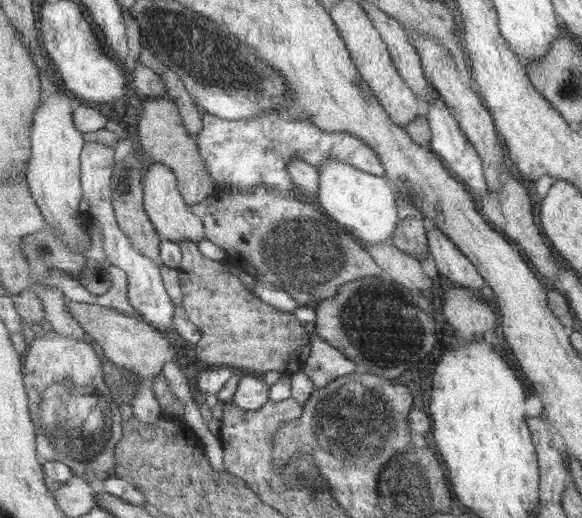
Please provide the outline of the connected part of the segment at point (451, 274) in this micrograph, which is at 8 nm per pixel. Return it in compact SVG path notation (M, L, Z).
M437 226L429 232L429 248L437 262L437 270L441 276L451 280L455 286L471 288L479 292L483 286L487 286L487 280L481 276L479 268L457 248L457 244L445 236Z

